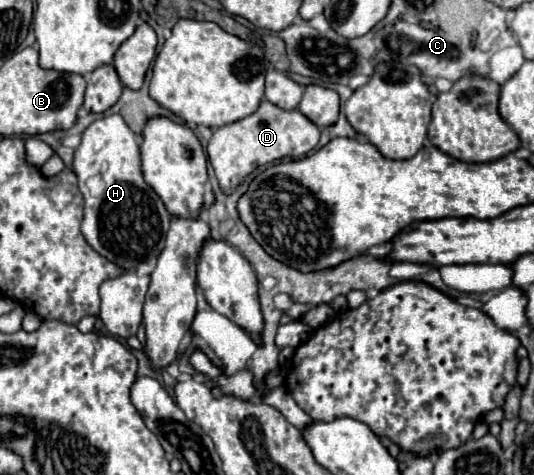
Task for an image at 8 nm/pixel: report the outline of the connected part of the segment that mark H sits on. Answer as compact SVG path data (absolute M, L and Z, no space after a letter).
M120 115L102 117L82 133L72 171L84 195L82 233L96 253L126 271L162 253L170 215L156 191L142 177L136 135Z

